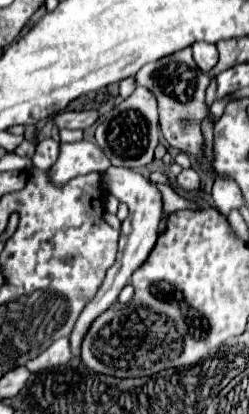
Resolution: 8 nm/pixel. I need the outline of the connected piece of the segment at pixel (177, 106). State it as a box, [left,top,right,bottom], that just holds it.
[134,48,210,160]

